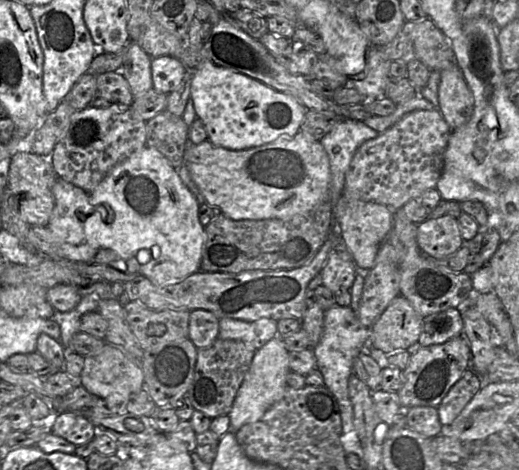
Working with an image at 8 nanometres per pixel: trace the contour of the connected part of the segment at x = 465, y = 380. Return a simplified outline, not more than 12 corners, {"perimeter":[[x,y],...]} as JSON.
{"perimeter":[[467,369],[437,407],[451,425],[482,386]]}

